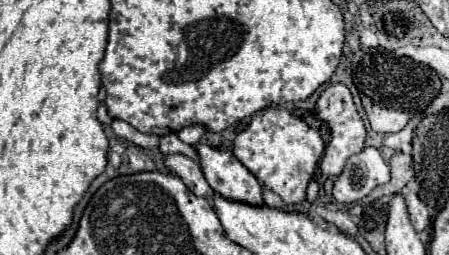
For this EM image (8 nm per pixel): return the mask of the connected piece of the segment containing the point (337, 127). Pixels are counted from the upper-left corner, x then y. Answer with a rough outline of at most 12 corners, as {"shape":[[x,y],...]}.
{"shape":[[330,84],[314,114],[332,138],[320,158],[324,176],[338,176],[364,148],[366,126],[348,86]]}

